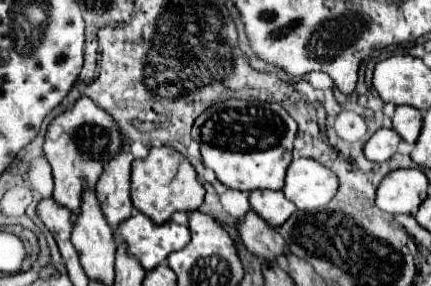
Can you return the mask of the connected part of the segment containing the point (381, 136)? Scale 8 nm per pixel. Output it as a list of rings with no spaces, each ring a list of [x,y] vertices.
[[[380,128],[364,144],[364,156],[372,162],[386,162],[396,152],[400,140],[402,138],[392,128]]]

